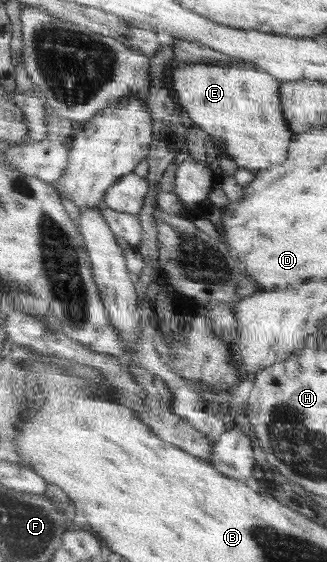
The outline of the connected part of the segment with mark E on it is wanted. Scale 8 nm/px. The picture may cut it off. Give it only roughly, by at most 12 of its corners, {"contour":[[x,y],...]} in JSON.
{"contour":[[251,62],[174,64],[192,125],[257,173],[289,157],[284,82]]}

